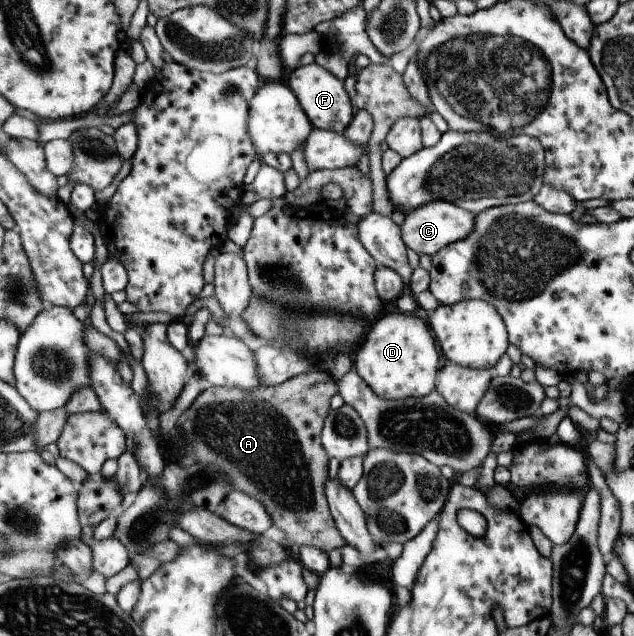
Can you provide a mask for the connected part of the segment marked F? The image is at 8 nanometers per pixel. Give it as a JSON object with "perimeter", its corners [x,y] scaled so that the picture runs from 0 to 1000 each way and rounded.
{"perimeter":[[[494,97],[481,105],[473,104],[462,118],[453,121],[453,134],[473,156],[475,167],[486,179],[494,200],[506,204],[524,204],[535,211],[544,211],[550,197],[560,189],[563,178],[554,159],[554,149],[544,140],[544,127],[516,110],[511,104]]]}

